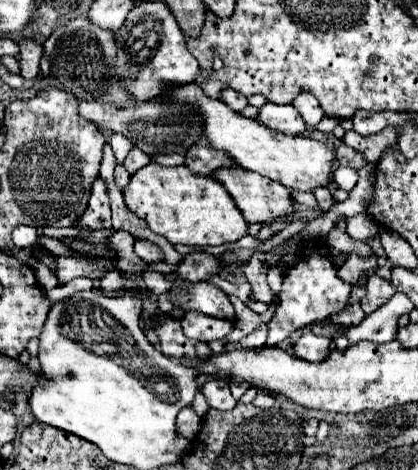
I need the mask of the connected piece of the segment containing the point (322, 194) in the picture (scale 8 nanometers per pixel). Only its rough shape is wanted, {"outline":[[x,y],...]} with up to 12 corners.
{"outline":[[327,187],[315,189],[317,203],[323,211],[329,211],[335,203]]}

